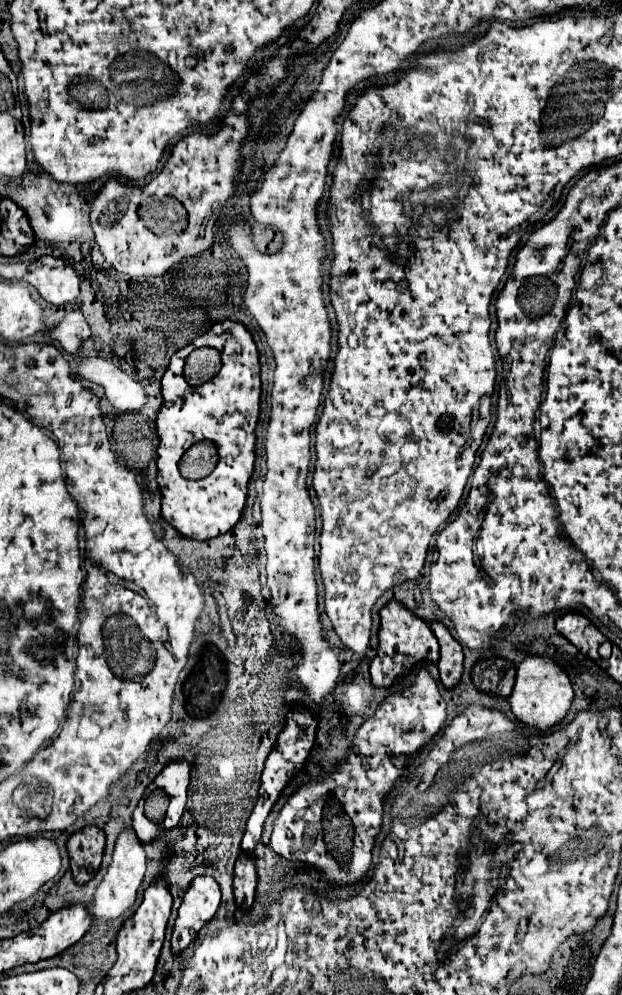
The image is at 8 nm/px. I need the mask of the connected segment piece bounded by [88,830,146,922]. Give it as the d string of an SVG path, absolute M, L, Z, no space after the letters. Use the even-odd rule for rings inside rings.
M124 830L118 836L116 848L114 848L114 858L108 866L108 872L106 872L104 880L100 882L100 886L96 888L94 900L88 904L88 914L92 916L92 920L94 922L108 922L108 920L120 918L134 904L136 892L138 892L142 878L144 878L144 872L146 872L144 848L132 830Z

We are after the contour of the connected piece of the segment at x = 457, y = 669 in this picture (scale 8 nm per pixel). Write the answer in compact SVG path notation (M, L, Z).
M432 624L432 630L440 644L440 660L438 660L440 680L444 688L450 690L460 682L462 676L462 646L450 636L446 626Z

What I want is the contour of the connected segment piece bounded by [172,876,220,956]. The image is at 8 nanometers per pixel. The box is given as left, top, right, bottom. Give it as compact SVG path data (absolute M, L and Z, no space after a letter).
M198 876L182 898L178 918L172 932L172 954L180 956L198 936L198 932L214 918L220 906L220 888L210 876Z

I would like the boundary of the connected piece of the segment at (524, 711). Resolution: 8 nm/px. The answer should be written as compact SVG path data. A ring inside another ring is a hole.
M528 656L520 666L516 674L516 684L510 694L510 708L522 724L528 724L536 730L548 730L554 724L562 722L572 706L574 690L566 676L566 672L550 658L542 656Z

